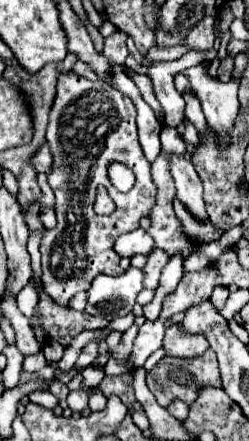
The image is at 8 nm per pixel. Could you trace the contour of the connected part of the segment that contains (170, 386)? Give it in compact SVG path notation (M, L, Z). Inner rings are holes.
M207 349L207 353L197 359L169 359L169 357L165 357L163 361L159 361L155 365L153 373L147 375L147 385L161 407L167 407L173 399L181 399L187 405L193 405L199 395L199 385L201 387L221 387L221 375L219 375L215 351Z

